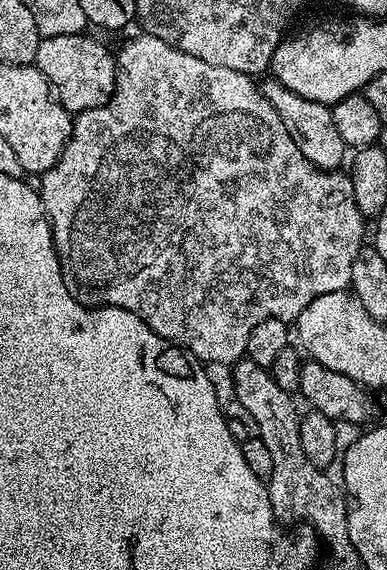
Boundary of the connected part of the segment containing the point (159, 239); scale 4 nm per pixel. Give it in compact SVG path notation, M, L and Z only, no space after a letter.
M139 35L134 37L133 40L126 41L121 46L120 52L118 48L115 53L116 88L112 92L112 97L102 106L75 113L72 133L58 158L58 162L54 166L50 166L50 170L46 170L39 177L40 200L44 203L44 212L48 215L48 221L52 227L52 237L62 270L62 278L66 282L66 290L70 290L70 294L77 302L84 305L85 308L121 308L126 310L130 314L142 318L142 322L146 322L146 326L150 326L150 330L154 330L154 334L166 338L171 344L184 348L191 356L195 356L205 365L227 364L232 366L235 365L236 361L245 359L250 342L250 330L254 330L254 326L258 326L258 322L266 322L266 318L295 322L302 314L302 310L306 310L306 306L310 306L310 302L314 302L314 298L318 298L322 294L343 292L349 287L354 260L358 258L360 249L365 247L366 244L366 240L364 240L366 218L359 212L358 205L354 200L349 173L344 170L316 168L314 162L310 162L310 158L306 158L306 154L302 154L302 150L298 150L298 146L294 146L294 142L290 138L290 130L286 130L286 126L282 126L282 118L278 118L278 110L274 110L274 106L270 106L270 102L263 94L261 85L253 77L242 74L238 70L226 70L226 66L210 66L210 62L202 62L202 58L194 58L194 54L186 54L157 36Z

